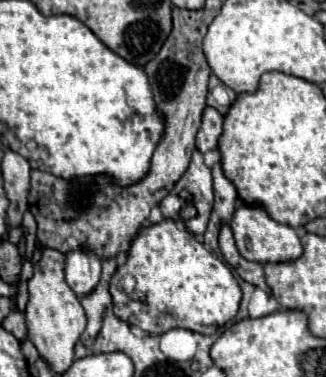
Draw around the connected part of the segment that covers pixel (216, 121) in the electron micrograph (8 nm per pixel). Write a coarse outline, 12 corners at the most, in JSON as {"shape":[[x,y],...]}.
{"shape":[[204,108],[196,134],[200,152],[214,150],[222,134],[222,114]]}

